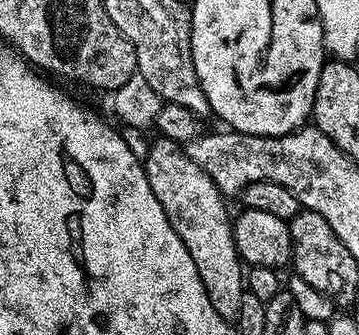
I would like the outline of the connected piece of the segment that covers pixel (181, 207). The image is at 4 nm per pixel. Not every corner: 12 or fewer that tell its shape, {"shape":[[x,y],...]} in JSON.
{"shape":[[178,141],[143,169],[217,315],[241,311],[245,266],[225,195]]}

